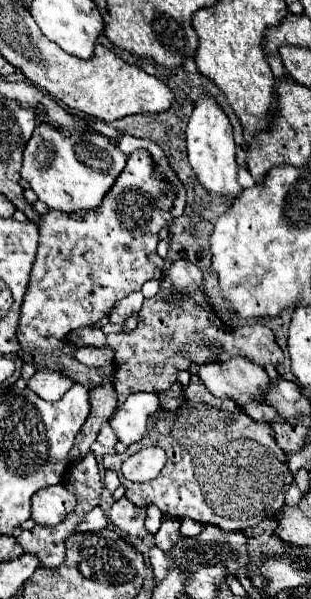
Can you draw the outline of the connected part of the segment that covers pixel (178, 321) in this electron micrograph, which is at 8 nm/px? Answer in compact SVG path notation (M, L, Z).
M185 259L175 261L161 279L159 293L145 299L143 309L139 311L137 329L127 335L115 333L119 405L137 391L169 389L177 381L177 371L189 369L191 363L199 365L207 361L227 361L233 355L243 355L257 365L273 363L277 367L283 361L283 351L275 343L273 331L265 325L251 325L227 333L213 327L207 319L207 311L213 311L213 305L199 289L203 289L201 269Z

